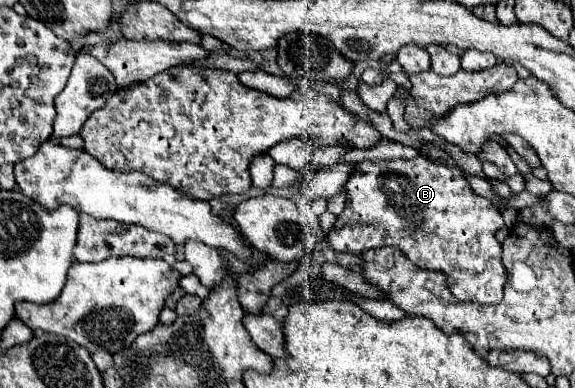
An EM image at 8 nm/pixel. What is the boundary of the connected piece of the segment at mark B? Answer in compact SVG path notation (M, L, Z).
M423 154L415 160L363 160L353 166L345 190L345 208L333 230L327 234L327 240L335 252L359 256L367 250L397 246L417 266L443 272L447 276L447 286L457 300L477 300L479 304L501 302L507 272L501 262L501 244L497 242L495 232L503 228L503 216L495 204L471 190L461 170L429 162L429 158Z

